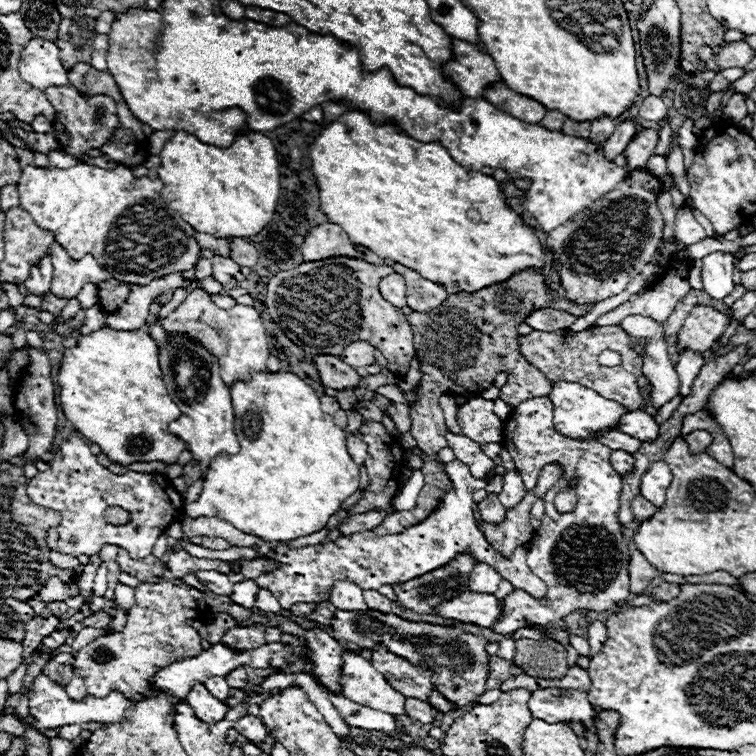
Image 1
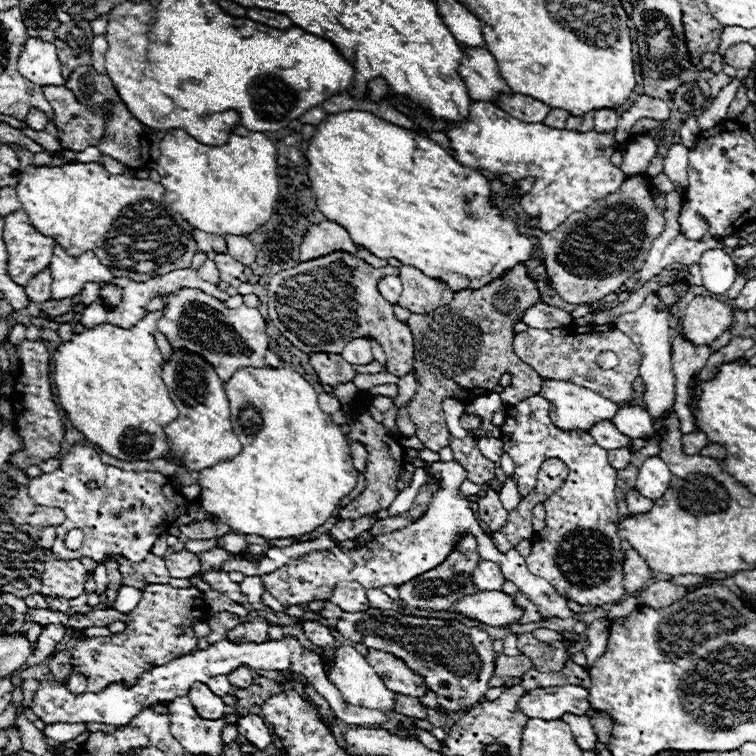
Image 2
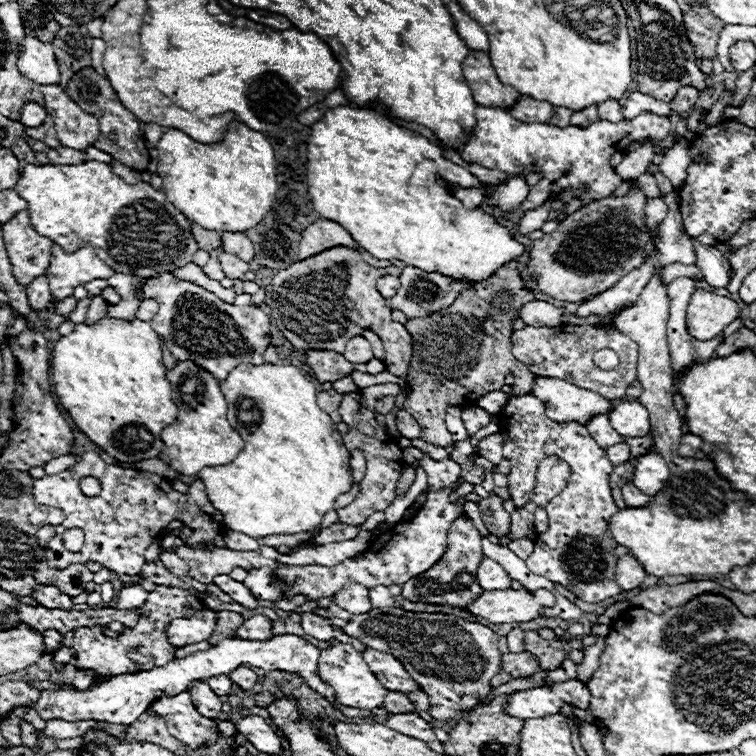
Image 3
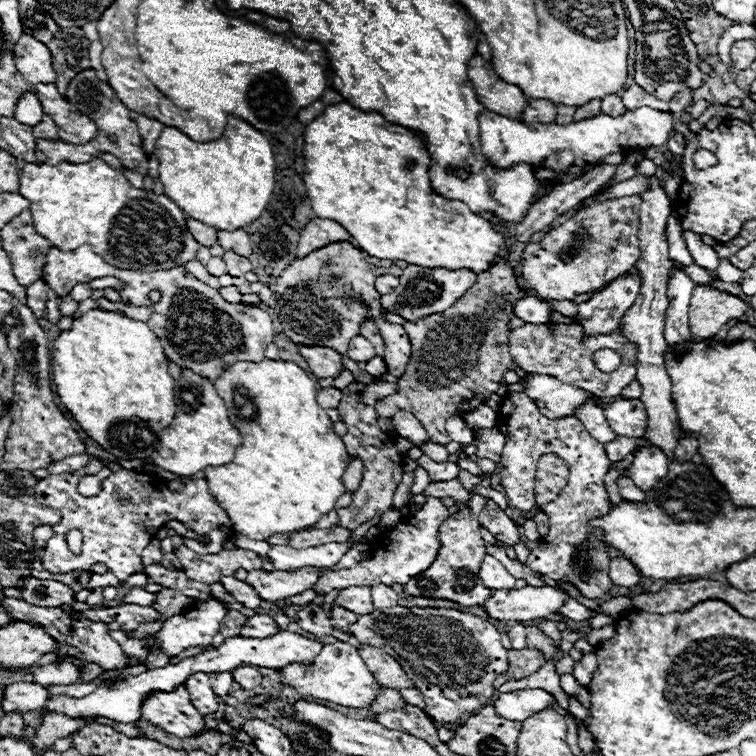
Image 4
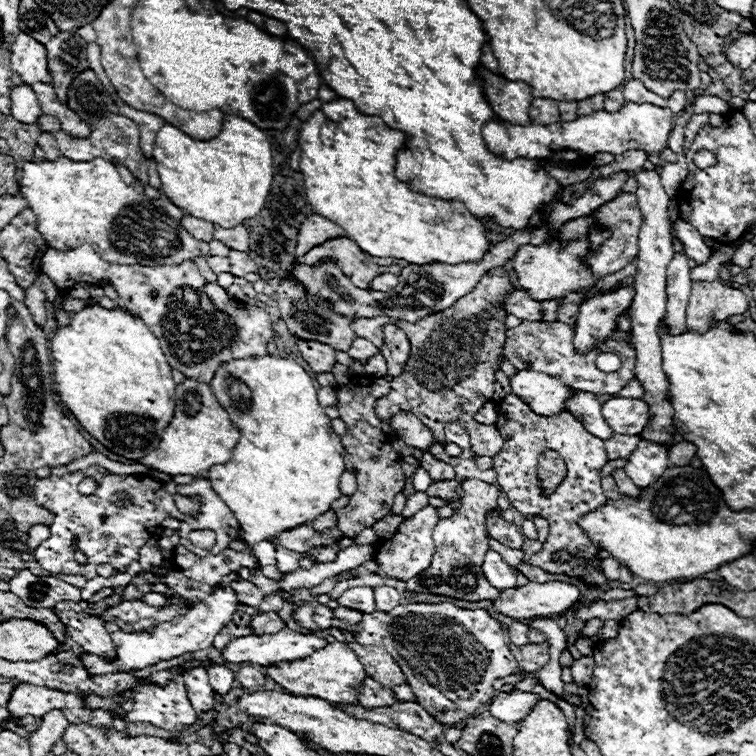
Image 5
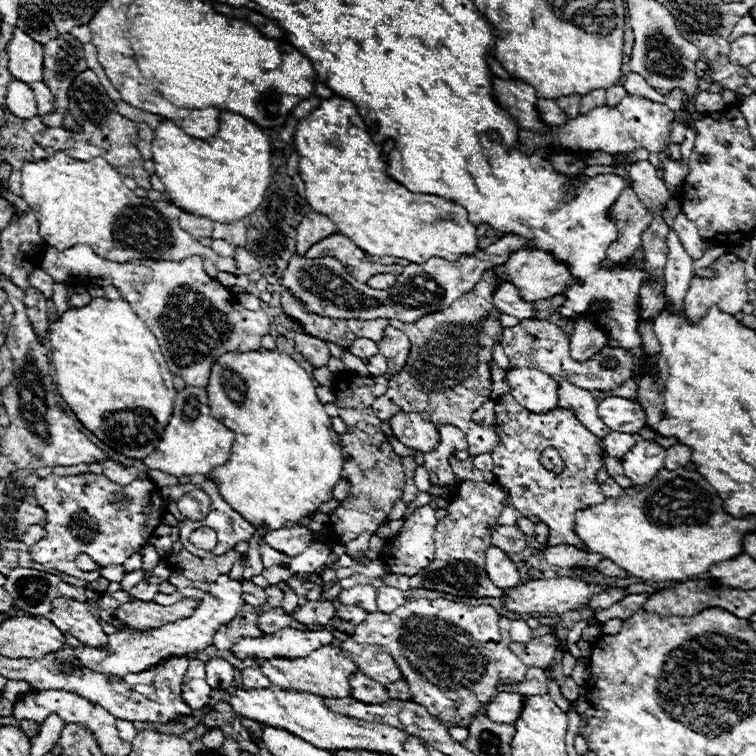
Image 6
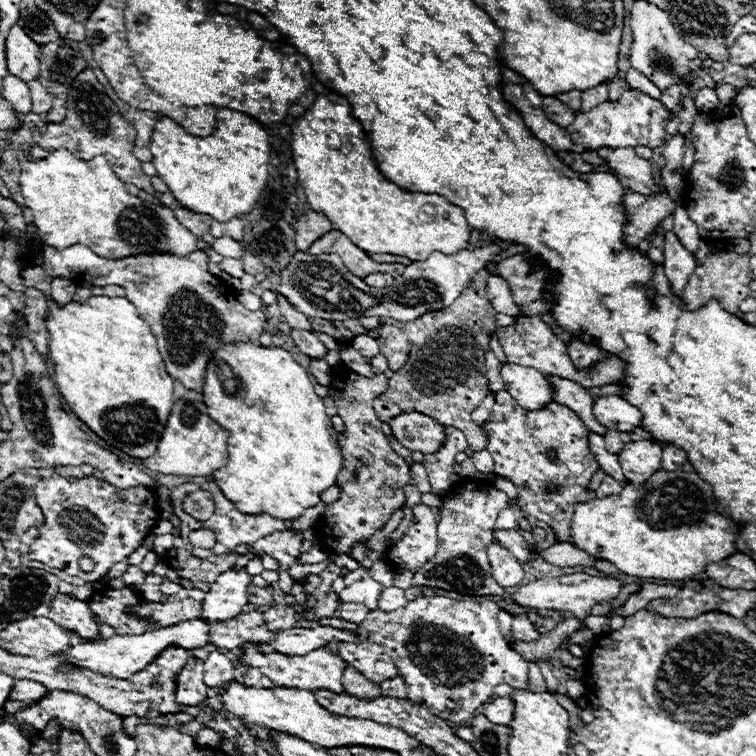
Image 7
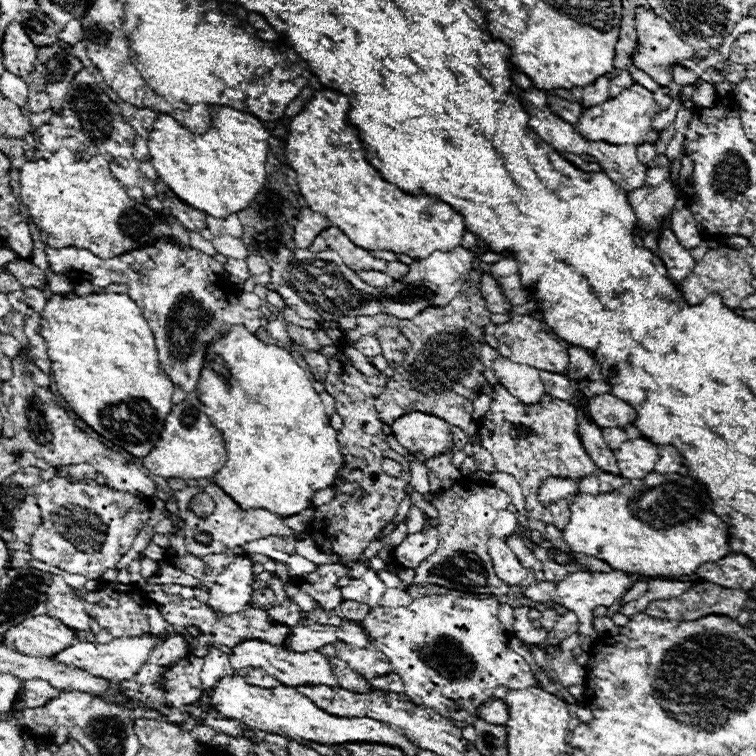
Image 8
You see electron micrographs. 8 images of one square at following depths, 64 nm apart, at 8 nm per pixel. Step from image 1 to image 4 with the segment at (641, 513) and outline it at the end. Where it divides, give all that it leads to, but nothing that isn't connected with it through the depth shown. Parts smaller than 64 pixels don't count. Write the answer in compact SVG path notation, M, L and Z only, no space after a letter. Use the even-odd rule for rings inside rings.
M618 476L616 484L618 484L618 488L620 488L620 496L622 496L624 500L636 500L636 502L644 500L644 492L642 492L642 490L640 490L628 476Z

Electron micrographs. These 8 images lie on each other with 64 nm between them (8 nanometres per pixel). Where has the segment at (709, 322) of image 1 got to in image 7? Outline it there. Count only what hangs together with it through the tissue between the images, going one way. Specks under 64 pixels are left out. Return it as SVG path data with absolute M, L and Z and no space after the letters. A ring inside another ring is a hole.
M720 252L720 254L708 254L704 258L704 262L694 270L694 274L690 276L684 292L682 292L682 300L688 306L688 310L696 310L700 306L704 306L710 298L716 298L724 310L736 314L740 308L740 302L744 298L750 296L750 278L748 278L748 260L750 260L750 252L748 254L736 254L736 252Z

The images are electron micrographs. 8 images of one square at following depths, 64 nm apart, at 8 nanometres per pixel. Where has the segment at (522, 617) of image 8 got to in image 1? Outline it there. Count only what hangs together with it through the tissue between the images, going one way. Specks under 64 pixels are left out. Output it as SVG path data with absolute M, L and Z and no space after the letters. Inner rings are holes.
M504 638L504 640L500 640L500 648L498 648L498 656L500 658L506 658L506 660L512 660L514 658L514 654L516 654L516 648L514 648L514 640L512 638Z

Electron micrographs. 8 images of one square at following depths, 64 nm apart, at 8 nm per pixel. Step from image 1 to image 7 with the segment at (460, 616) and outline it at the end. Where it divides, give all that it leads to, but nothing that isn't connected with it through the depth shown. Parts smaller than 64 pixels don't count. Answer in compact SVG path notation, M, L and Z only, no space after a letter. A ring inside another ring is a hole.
M570 574L570 576L560 576L560 578L542 578L534 580L526 586L522 586L514 594L514 602L520 606L530 606L530 608L546 608L546 610L568 610L572 612L578 620L584 620L590 616L590 608L600 602L610 602L614 600L622 590L622 582L618 578L606 576L588 576L588 574Z

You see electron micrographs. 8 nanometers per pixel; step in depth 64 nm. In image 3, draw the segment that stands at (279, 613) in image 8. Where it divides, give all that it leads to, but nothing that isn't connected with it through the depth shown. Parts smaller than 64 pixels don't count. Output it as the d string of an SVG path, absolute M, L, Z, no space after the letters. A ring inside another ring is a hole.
M256 614L252 618L248 618L238 630L236 630L238 638L246 638L246 640L268 640L272 638L272 620Z

